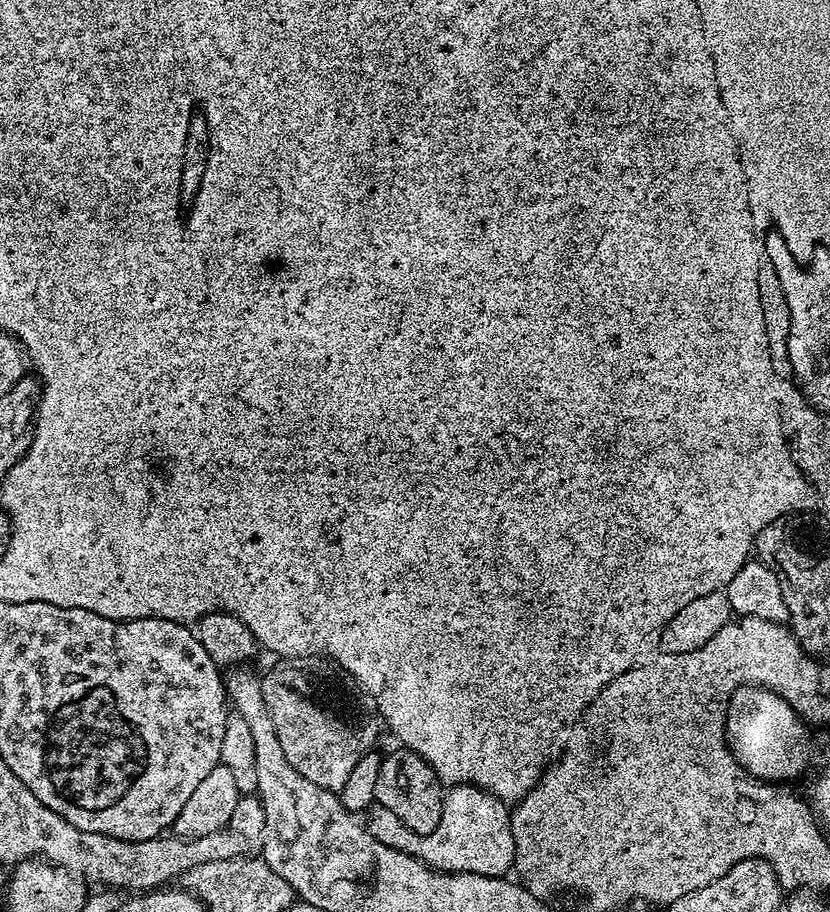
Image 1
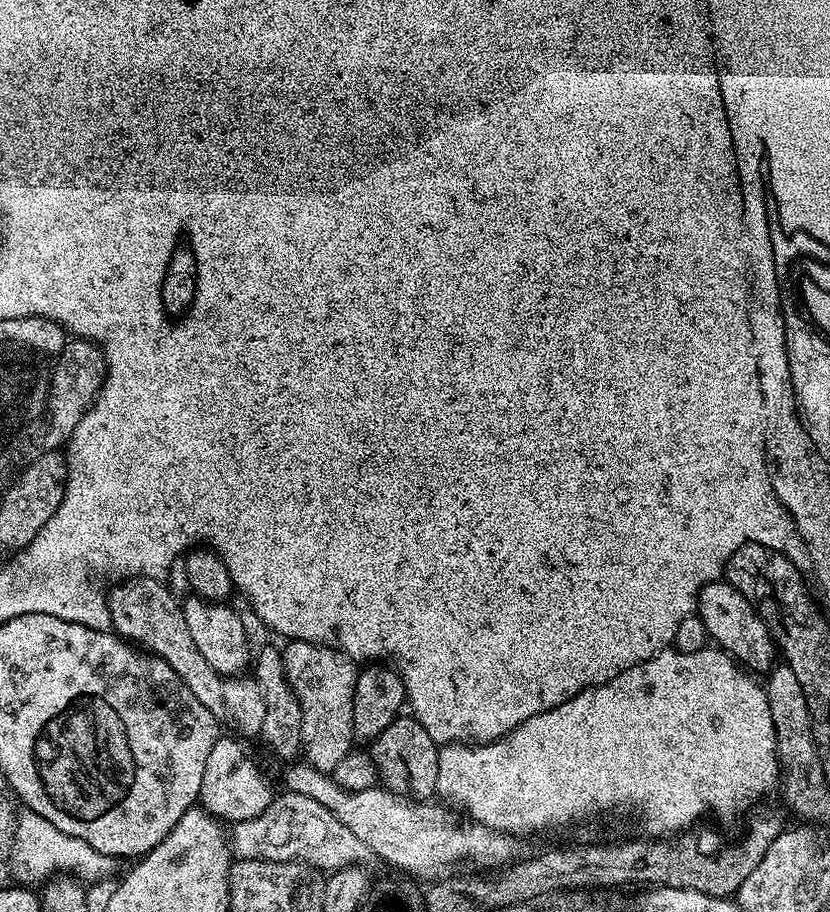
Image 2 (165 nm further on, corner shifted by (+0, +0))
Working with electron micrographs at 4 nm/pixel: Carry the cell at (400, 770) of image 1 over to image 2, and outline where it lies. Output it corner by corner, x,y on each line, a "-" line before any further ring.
401,714
376,740
370,744
370,755
376,763
376,776
383,787
408,800
431,801
438,782
440,748
436,741
426,734
426,726
411,714

